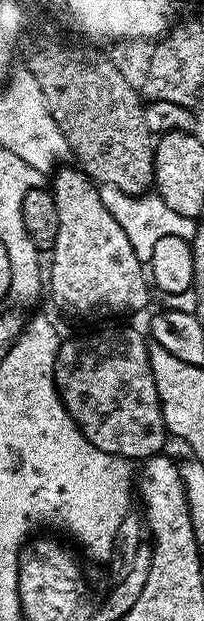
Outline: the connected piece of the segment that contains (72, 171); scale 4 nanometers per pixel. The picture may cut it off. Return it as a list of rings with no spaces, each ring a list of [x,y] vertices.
[[[68,166],[52,175],[58,232],[52,248],[54,260],[48,263],[48,291],[74,315],[90,315],[93,311],[122,315],[125,311],[144,310],[151,291],[144,263],[137,259],[124,229],[105,207],[94,180],[77,166]]]

